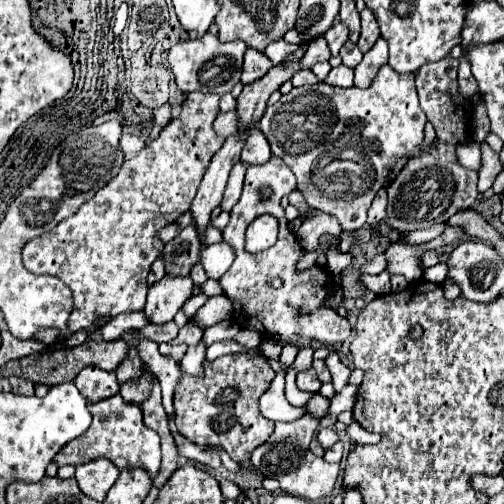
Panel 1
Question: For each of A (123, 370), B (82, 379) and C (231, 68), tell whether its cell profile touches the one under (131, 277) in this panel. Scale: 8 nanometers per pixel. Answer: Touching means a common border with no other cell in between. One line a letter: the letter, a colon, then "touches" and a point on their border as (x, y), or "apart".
A: apart
B: apart
C: touches (204, 92)

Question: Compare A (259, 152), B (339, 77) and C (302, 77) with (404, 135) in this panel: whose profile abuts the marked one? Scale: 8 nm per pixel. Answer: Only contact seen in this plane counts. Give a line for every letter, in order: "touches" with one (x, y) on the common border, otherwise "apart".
A: touches (265, 139)
B: touches (336, 85)
C: touches (307, 84)

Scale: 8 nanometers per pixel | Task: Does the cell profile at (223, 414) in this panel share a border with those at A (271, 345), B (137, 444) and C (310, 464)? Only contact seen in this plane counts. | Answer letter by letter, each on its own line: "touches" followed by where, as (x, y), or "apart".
A: touches (264, 354)
B: apart
C: touches (263, 442)

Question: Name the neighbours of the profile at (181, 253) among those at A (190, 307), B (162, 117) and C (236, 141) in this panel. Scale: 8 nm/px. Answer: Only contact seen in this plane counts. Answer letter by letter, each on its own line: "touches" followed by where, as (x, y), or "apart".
A: apart
B: apart
C: touches (196, 229)

